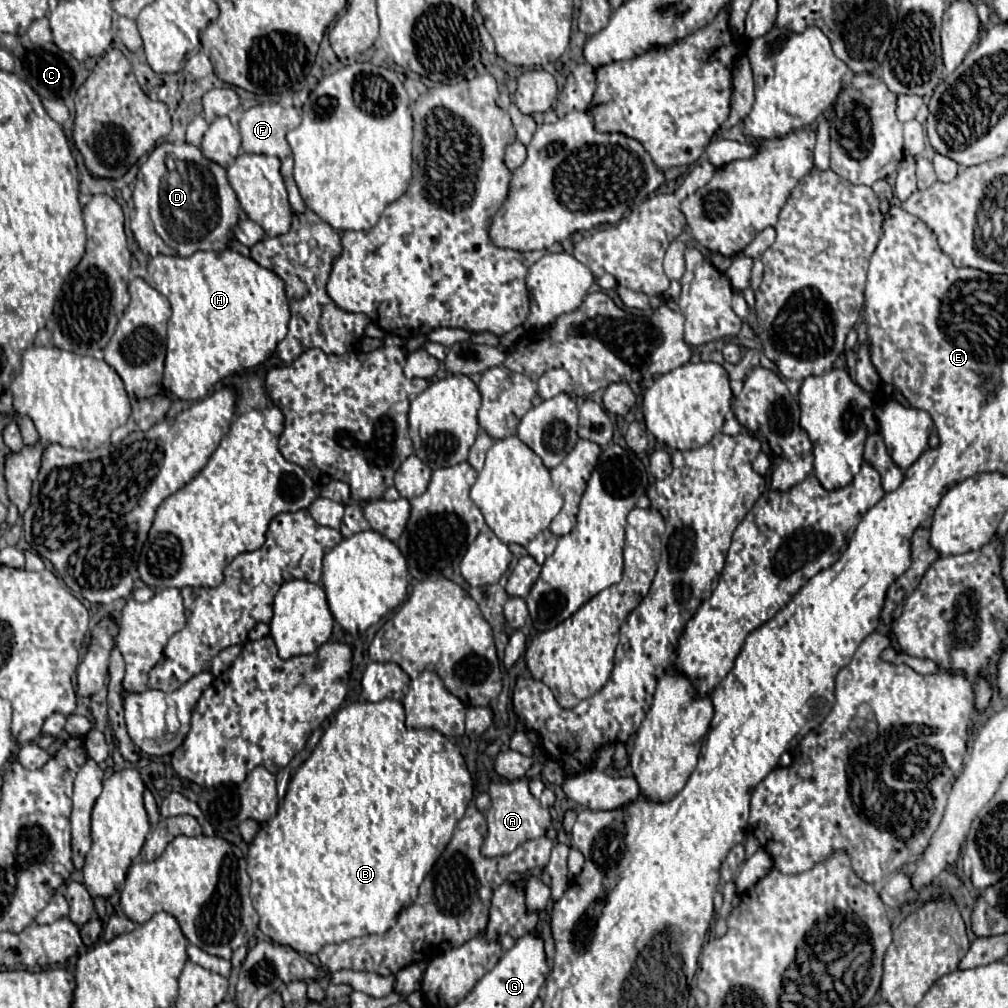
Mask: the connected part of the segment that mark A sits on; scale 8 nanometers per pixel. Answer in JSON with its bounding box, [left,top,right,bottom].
[481,779,551,857]

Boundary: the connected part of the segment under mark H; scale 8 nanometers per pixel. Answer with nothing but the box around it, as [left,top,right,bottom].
[147,249,289,401]

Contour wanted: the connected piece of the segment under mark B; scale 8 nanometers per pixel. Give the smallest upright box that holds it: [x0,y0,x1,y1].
[247,699,473,953]

